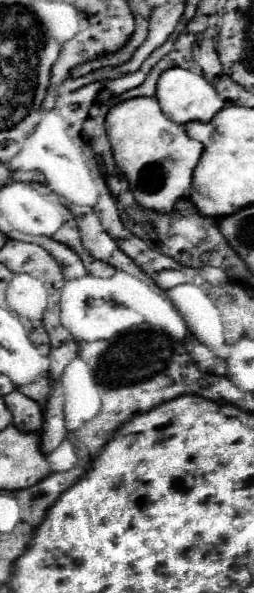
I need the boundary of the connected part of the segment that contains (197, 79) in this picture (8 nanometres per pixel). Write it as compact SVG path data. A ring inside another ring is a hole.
M166 70L162 78L158 78L156 86L156 98L162 106L162 112L178 124L188 124L188 122L210 122L224 106L226 100L214 90L214 86L200 74L194 74L192 70Z

